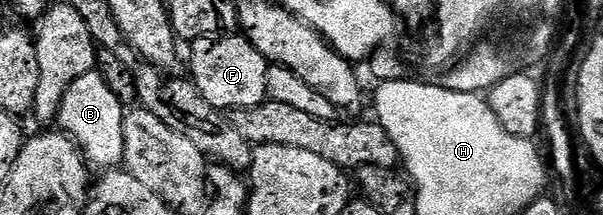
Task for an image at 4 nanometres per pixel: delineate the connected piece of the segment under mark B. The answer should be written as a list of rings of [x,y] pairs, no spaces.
[[[94,69],[88,71],[75,85],[71,85],[61,102],[61,113],[59,123],[62,123],[64,134],[70,139],[76,139],[77,146],[85,154],[85,162],[90,168],[97,167],[101,173],[108,173],[114,169],[120,168],[125,161],[125,116],[126,108],[121,105],[119,97],[115,95],[107,85],[107,81],[102,77],[100,70]]]

